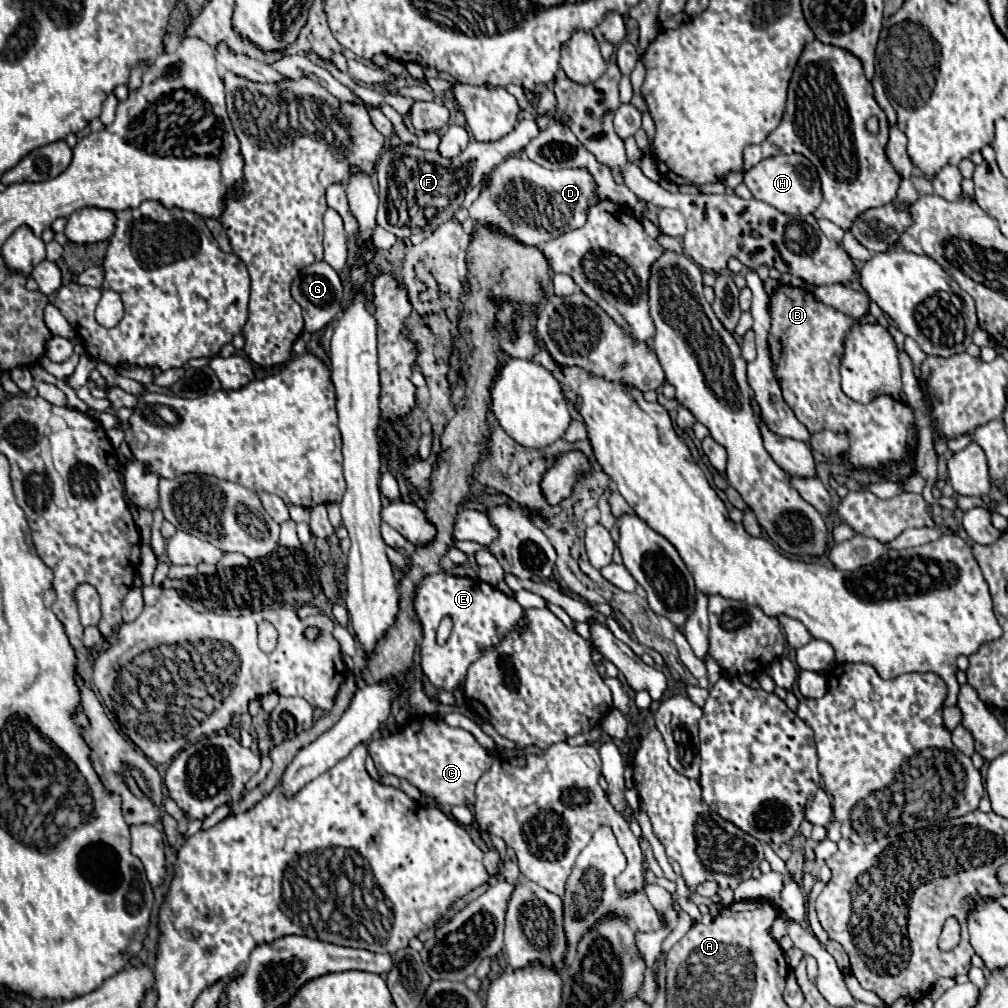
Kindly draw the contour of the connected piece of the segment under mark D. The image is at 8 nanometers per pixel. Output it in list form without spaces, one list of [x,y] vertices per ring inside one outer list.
[[[508,159],[492,171],[492,183],[470,205],[470,217],[476,223],[498,227],[522,243],[542,245],[566,231],[580,229],[586,223],[588,209],[600,201],[598,185],[584,167],[546,169],[530,159]]]

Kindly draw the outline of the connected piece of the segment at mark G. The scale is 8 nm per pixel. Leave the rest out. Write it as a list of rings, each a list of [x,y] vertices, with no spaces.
[[[326,261],[300,269],[292,281],[292,297],[302,307],[304,329],[310,333],[326,327],[342,311],[342,295],[340,275]]]

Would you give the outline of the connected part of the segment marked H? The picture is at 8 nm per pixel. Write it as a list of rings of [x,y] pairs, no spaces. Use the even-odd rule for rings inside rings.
[[[774,155],[760,161],[756,167],[744,173],[744,185],[750,189],[752,197],[764,201],[786,215],[810,215],[822,201],[820,179],[816,169],[804,155]]]

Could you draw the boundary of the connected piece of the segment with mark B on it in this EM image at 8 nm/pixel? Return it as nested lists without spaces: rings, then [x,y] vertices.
[[[780,285],[770,297],[770,315],[770,355],[784,399],[796,419],[810,433],[822,429],[846,433],[850,437],[848,461],[856,469],[874,471],[882,463],[904,459],[918,439],[912,409],[886,395],[864,405],[840,389],[838,367],[844,353],[842,337],[852,327],[852,319],[840,311],[832,311],[828,305],[816,303],[810,291],[790,285]]]

